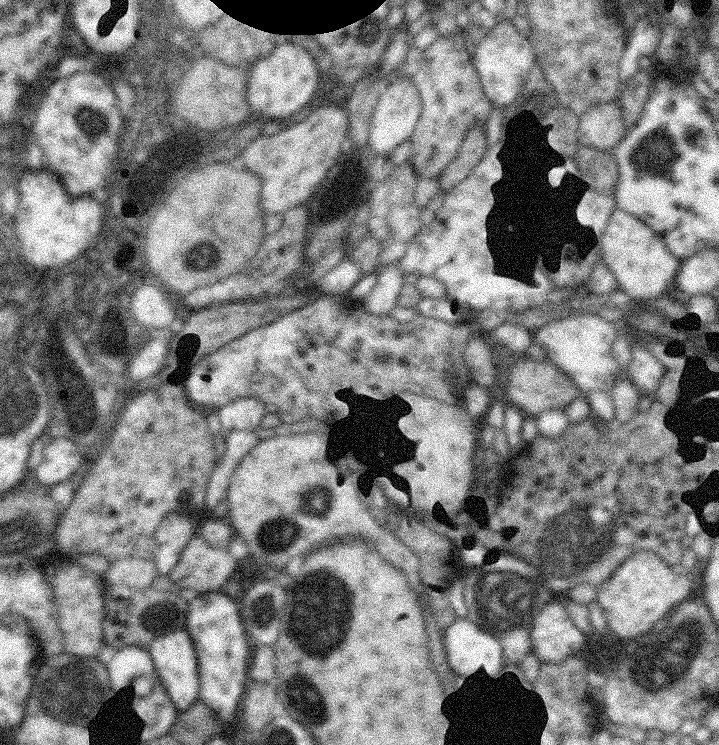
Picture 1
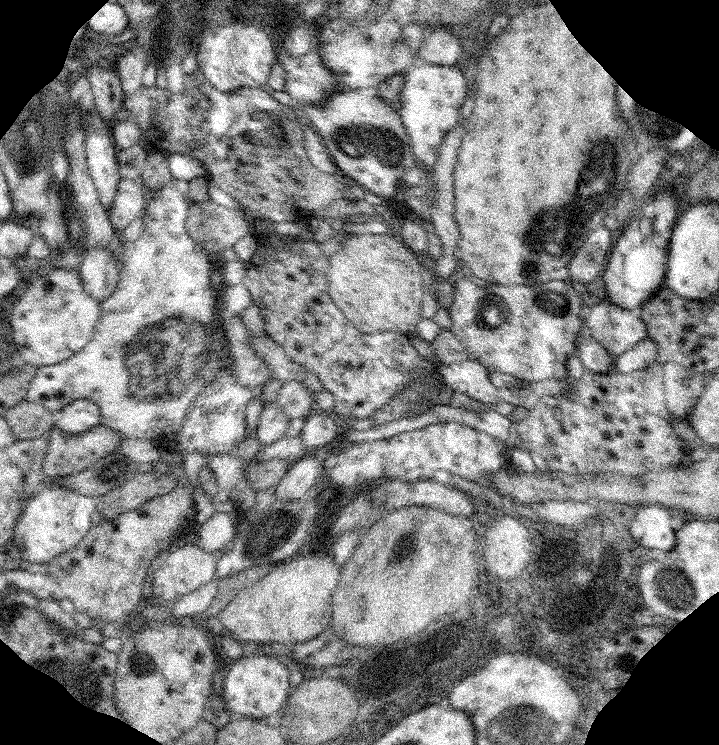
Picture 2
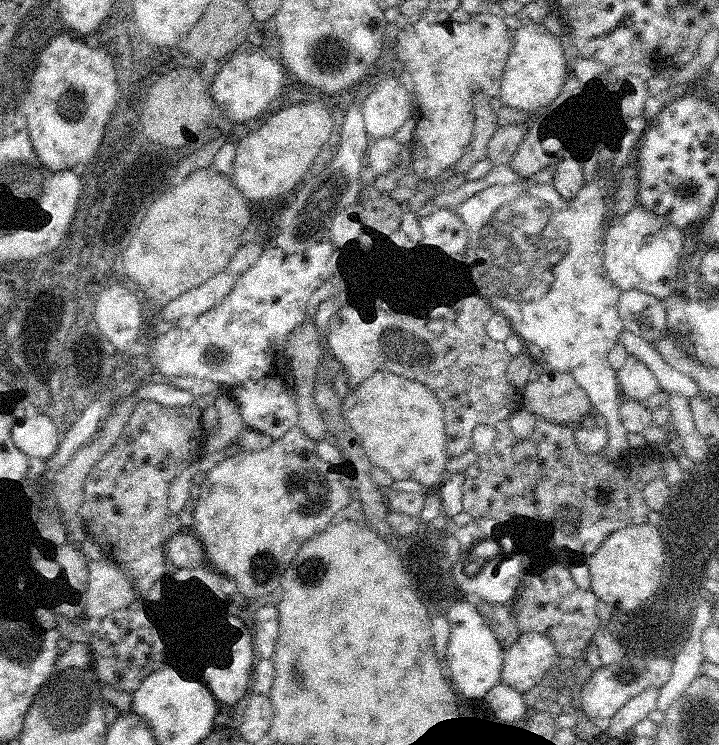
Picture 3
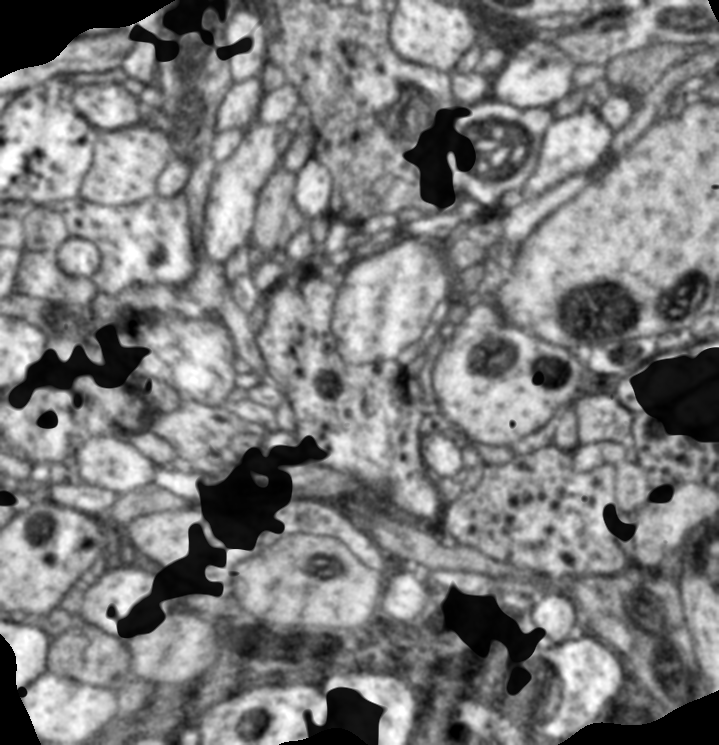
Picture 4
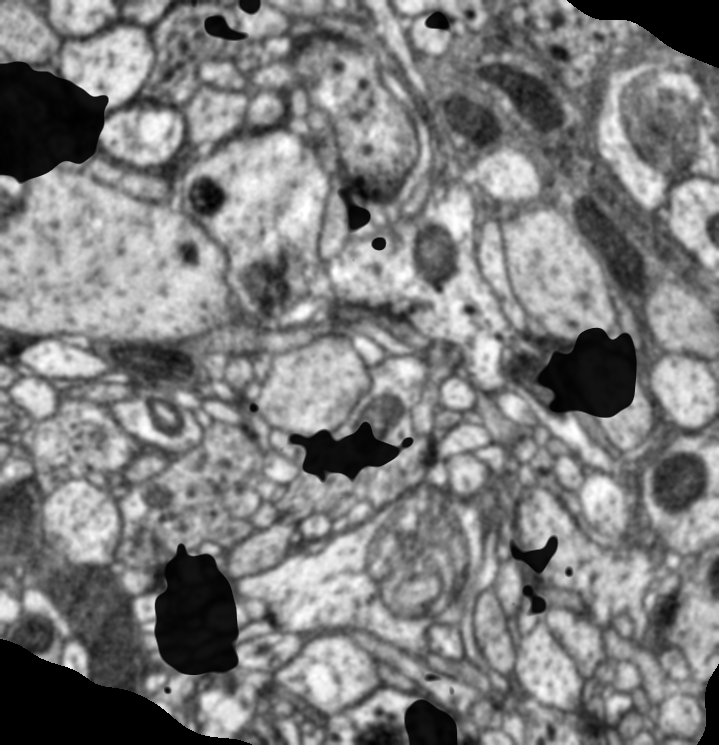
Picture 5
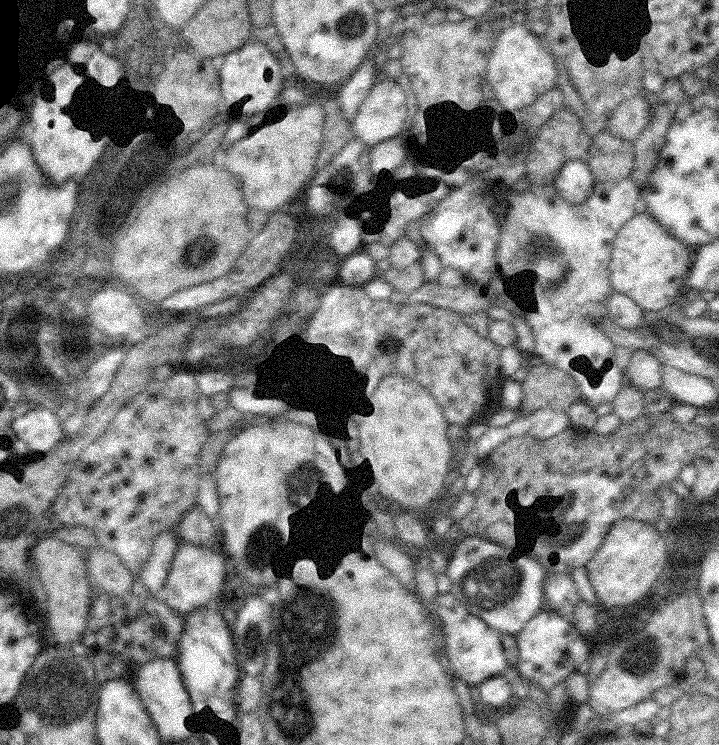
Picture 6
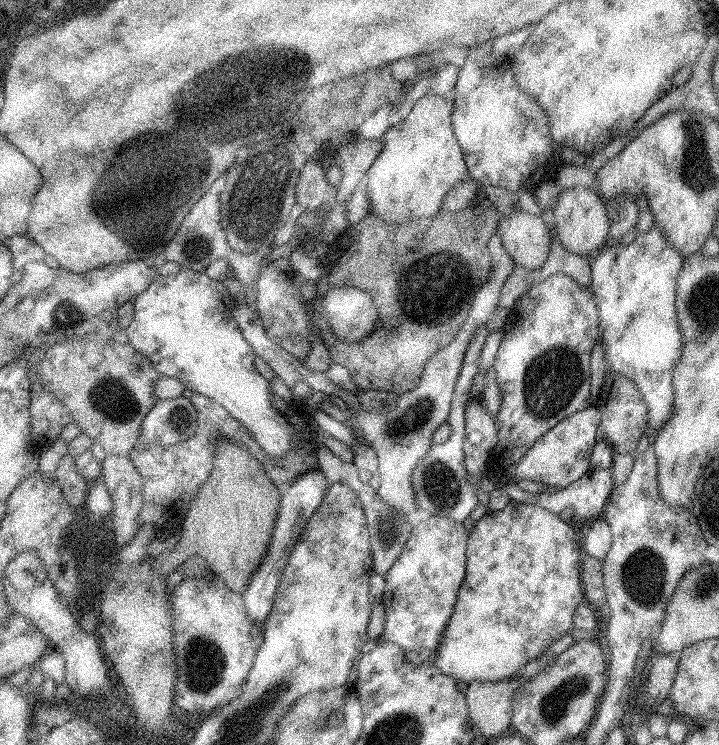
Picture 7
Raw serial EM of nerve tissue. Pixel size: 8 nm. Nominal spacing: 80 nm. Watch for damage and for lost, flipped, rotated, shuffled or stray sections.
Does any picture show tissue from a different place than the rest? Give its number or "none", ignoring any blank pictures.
7

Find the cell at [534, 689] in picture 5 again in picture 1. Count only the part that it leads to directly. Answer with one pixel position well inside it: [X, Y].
[503, 61]

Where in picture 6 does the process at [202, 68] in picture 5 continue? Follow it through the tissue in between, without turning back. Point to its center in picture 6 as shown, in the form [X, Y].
[154, 572]

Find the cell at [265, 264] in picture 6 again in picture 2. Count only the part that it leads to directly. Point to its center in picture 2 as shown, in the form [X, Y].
[367, 507]

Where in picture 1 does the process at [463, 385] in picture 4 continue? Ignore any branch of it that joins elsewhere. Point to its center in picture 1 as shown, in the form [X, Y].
[294, 489]

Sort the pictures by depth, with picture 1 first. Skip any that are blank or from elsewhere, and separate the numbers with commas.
1, 4, 6, 2, 3, 5

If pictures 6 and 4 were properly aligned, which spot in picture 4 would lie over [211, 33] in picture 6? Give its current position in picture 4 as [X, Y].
[102, 658]

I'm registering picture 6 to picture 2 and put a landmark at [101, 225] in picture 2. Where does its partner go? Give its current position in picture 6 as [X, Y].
[653, 351]

